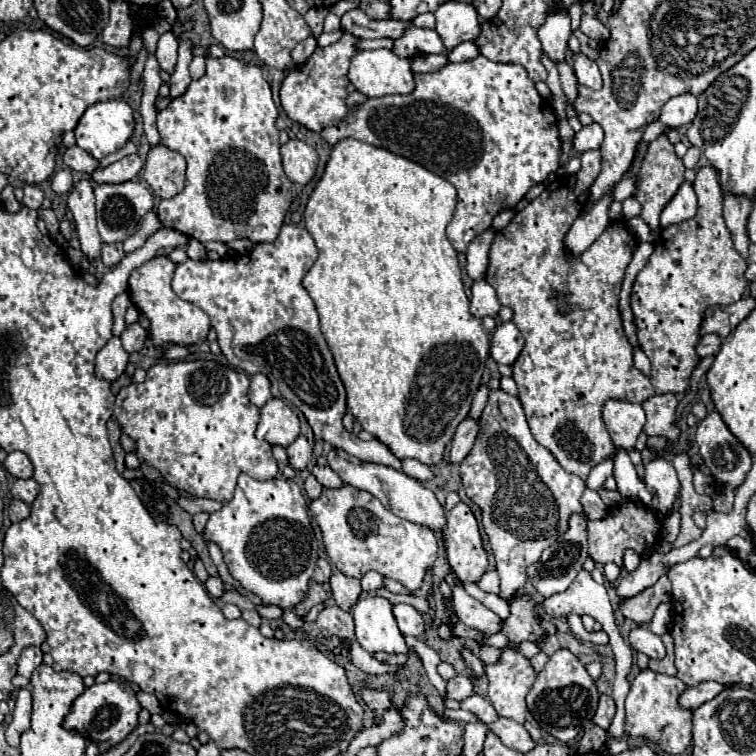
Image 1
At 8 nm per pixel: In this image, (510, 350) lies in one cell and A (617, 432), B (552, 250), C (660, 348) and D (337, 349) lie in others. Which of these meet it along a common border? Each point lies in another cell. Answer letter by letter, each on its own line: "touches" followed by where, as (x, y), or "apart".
A: apart
B: touches (523, 339)
C: apart
D: touches (489, 344)

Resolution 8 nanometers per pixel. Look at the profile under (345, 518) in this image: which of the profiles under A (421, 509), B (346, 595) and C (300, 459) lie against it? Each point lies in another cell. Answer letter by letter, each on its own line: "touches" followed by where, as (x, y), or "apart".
A: touches (389, 509)
B: touches (346, 575)
C: apart

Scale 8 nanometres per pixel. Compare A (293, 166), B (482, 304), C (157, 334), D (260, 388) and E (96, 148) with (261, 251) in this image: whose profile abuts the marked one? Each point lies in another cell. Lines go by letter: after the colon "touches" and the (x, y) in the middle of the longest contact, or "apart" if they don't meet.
A: apart
B: apart
C: touches (188, 301)
D: touches (265, 375)
E: apart

